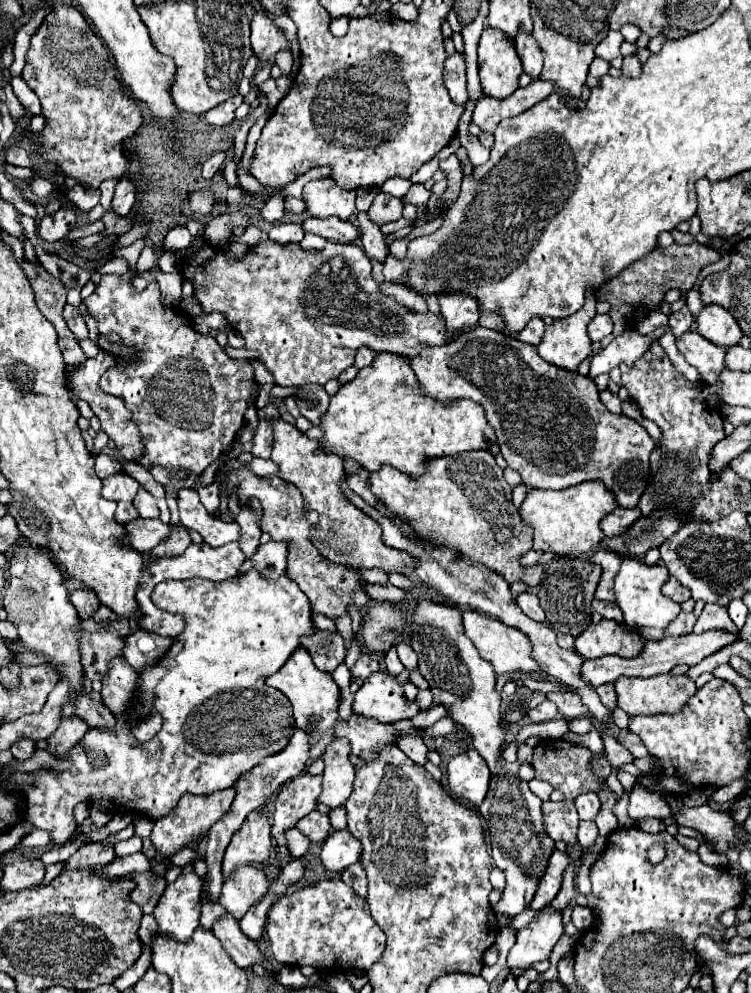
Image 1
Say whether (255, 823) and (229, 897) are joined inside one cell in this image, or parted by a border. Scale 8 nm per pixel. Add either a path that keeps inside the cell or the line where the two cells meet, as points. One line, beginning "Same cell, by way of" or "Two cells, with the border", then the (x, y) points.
Two cells, with the border (225, 877), (228, 877), (235, 869), (238, 869), (238, 866), (261, 866)

